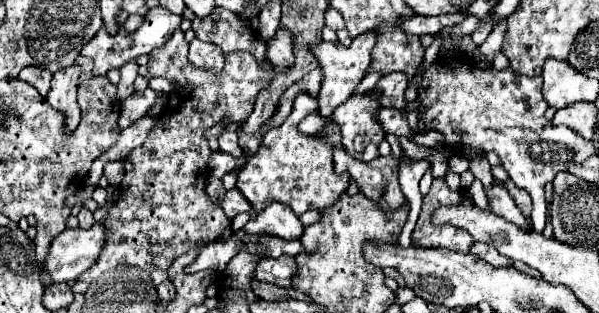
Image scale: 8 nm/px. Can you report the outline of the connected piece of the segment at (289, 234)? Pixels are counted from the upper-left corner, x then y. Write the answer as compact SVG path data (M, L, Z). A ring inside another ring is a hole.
M272 203L258 213L252 211L250 221L242 229L248 235L274 235L286 241L294 241L300 239L304 225L294 215L294 211L290 211L290 207L282 203Z

